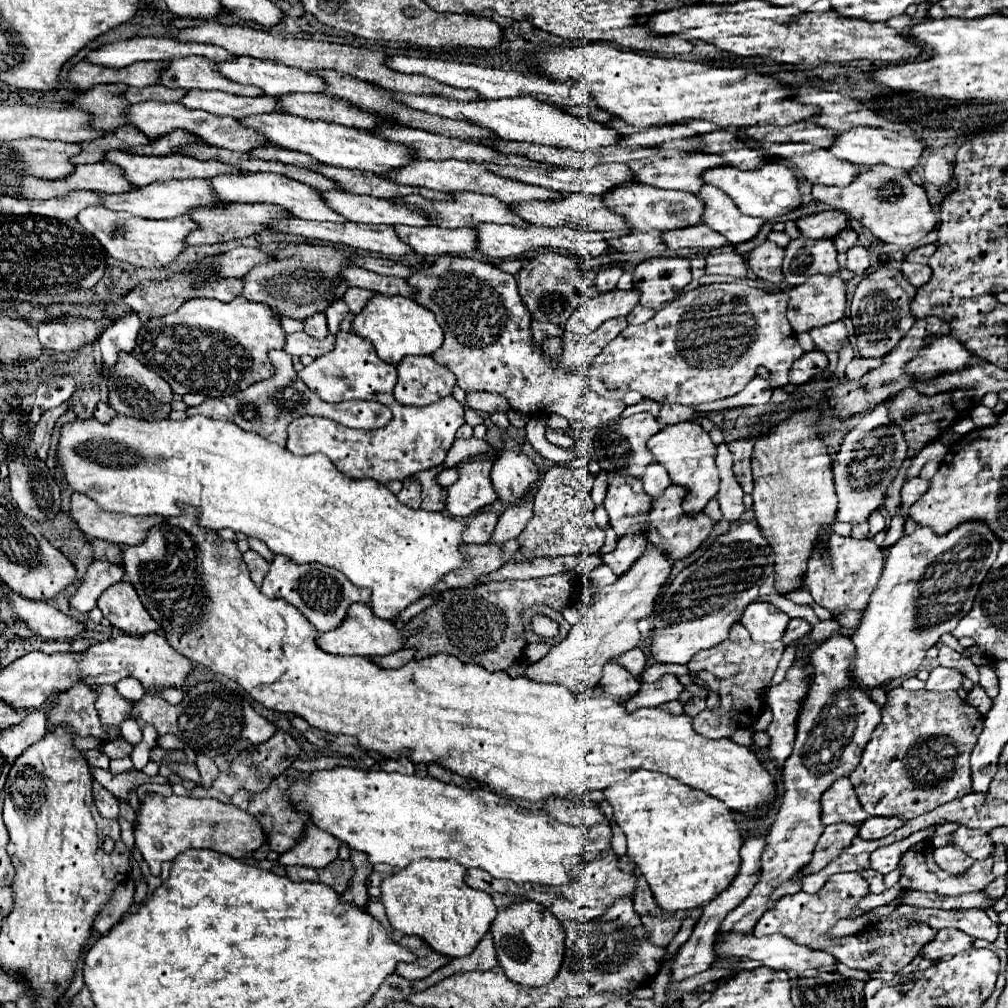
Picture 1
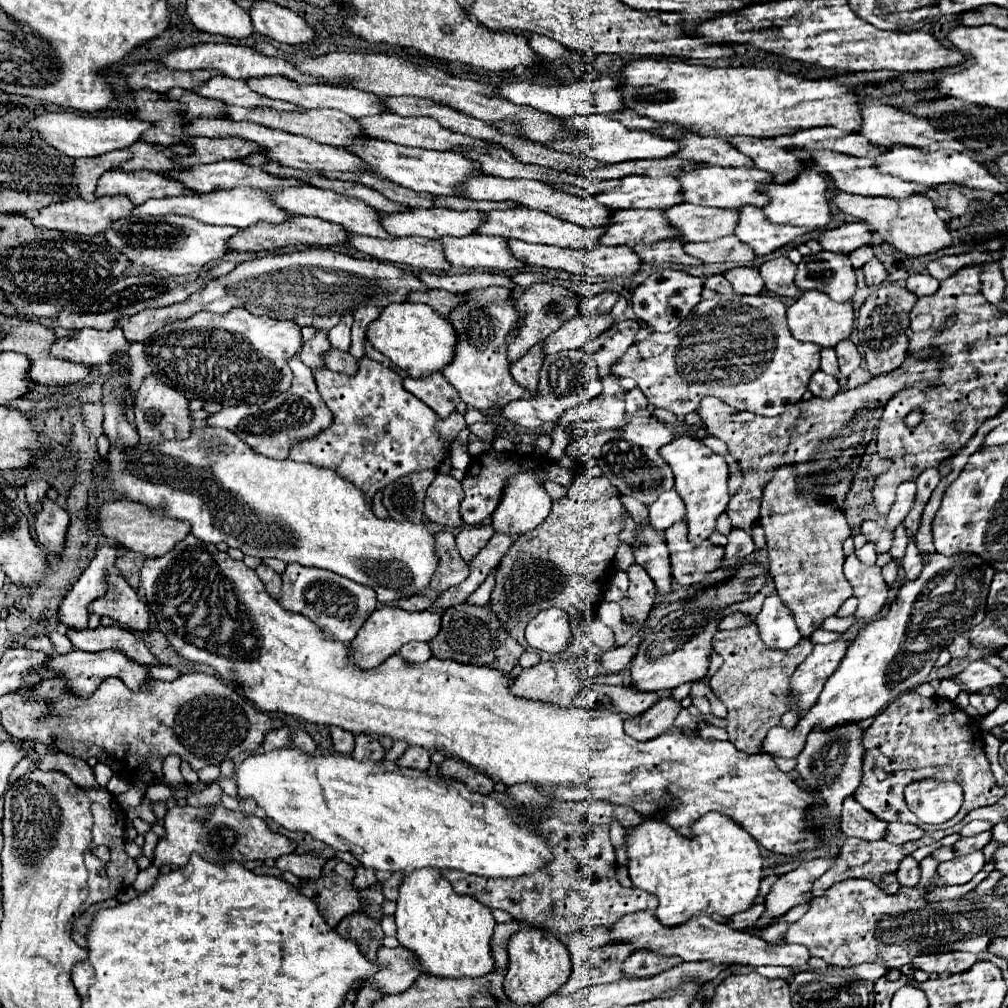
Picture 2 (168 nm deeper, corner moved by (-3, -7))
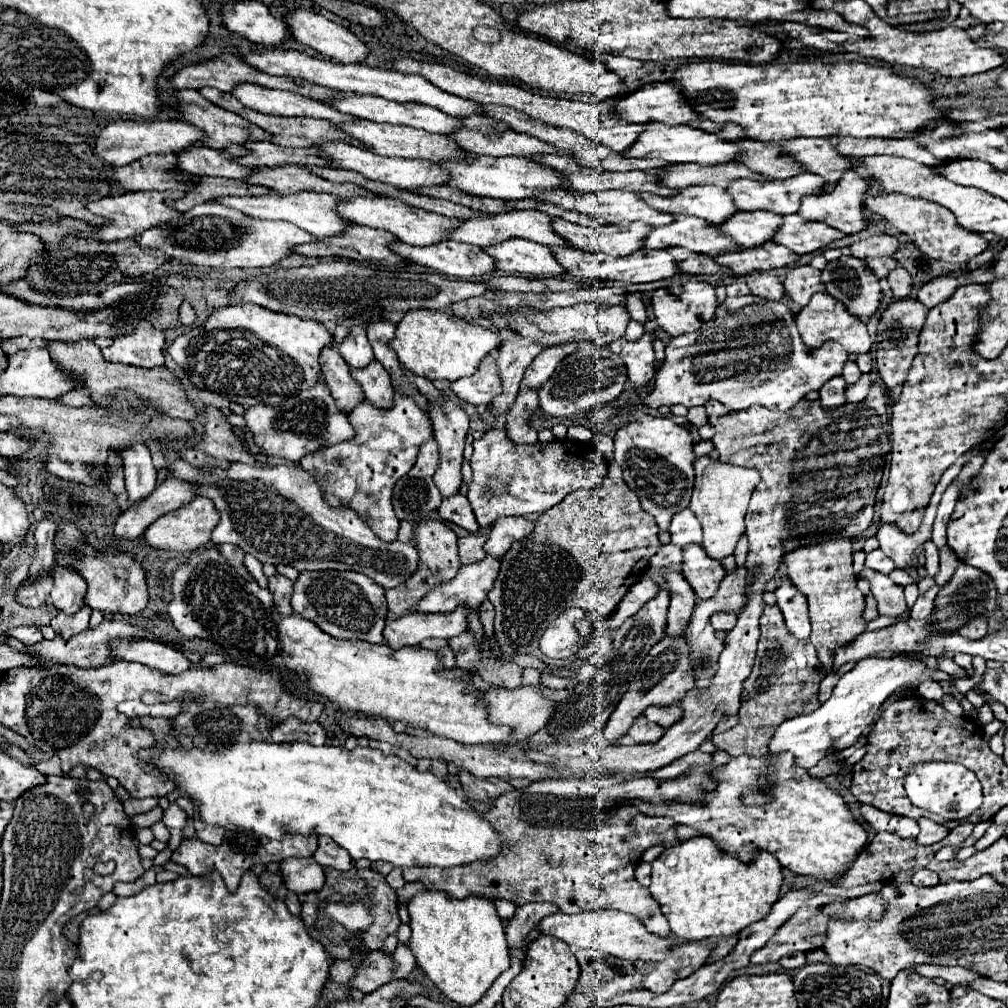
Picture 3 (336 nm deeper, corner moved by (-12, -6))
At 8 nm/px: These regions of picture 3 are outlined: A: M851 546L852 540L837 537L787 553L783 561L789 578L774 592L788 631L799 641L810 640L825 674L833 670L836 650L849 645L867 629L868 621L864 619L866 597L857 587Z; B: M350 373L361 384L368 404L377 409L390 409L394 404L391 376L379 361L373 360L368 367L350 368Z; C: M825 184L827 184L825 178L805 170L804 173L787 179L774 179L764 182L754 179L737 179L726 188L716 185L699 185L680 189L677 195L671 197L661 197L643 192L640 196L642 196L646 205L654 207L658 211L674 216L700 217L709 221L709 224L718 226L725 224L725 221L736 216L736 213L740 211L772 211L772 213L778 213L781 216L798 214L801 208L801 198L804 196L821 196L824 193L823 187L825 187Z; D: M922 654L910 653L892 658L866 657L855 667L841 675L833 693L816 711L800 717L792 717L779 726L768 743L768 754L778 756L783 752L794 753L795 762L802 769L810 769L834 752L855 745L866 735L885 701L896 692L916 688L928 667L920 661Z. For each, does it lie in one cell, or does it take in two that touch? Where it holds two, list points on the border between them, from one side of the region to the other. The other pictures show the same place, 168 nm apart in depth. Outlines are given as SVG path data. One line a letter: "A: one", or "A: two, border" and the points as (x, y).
A: two, border (788, 579), (806, 597), (807, 614), (811, 625), (810, 639)
B: one
C: two, border (727, 187), (727, 191), (740, 210)
D: one

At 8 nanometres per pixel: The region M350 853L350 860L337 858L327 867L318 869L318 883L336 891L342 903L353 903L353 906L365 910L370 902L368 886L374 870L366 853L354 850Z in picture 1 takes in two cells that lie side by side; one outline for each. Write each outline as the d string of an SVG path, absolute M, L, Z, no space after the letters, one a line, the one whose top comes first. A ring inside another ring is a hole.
M362 851L350 852L350 861L355 868L355 874L349 881L349 885L344 893L340 896L342 903L353 903L353 906L365 910L369 904L368 886L372 872L374 872L372 863L369 863L367 854Z
M335 859L327 867L317 870L318 883L331 887L341 896L349 885L349 881L355 874L355 868L350 860Z

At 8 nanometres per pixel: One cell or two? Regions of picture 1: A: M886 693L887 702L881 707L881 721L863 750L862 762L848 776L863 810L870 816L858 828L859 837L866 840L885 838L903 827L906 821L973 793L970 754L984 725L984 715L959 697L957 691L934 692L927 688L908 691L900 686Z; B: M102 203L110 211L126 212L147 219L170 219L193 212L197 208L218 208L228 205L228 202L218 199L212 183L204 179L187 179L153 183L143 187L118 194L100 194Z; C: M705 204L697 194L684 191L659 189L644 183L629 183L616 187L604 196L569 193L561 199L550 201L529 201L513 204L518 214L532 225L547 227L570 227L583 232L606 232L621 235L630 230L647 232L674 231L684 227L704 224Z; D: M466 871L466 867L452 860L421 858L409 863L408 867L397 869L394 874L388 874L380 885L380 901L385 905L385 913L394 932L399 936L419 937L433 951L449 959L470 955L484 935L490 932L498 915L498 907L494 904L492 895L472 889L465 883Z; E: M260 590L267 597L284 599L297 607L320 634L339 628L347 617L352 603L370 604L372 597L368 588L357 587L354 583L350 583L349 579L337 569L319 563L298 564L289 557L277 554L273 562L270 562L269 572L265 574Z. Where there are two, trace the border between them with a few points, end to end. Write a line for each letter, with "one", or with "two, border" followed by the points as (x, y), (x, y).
A: two, border (870, 816), (897, 817), (905, 821)
B: one
C: two, border (603, 197), (605, 205), (617, 213), (631, 229)
D: one
E: one

